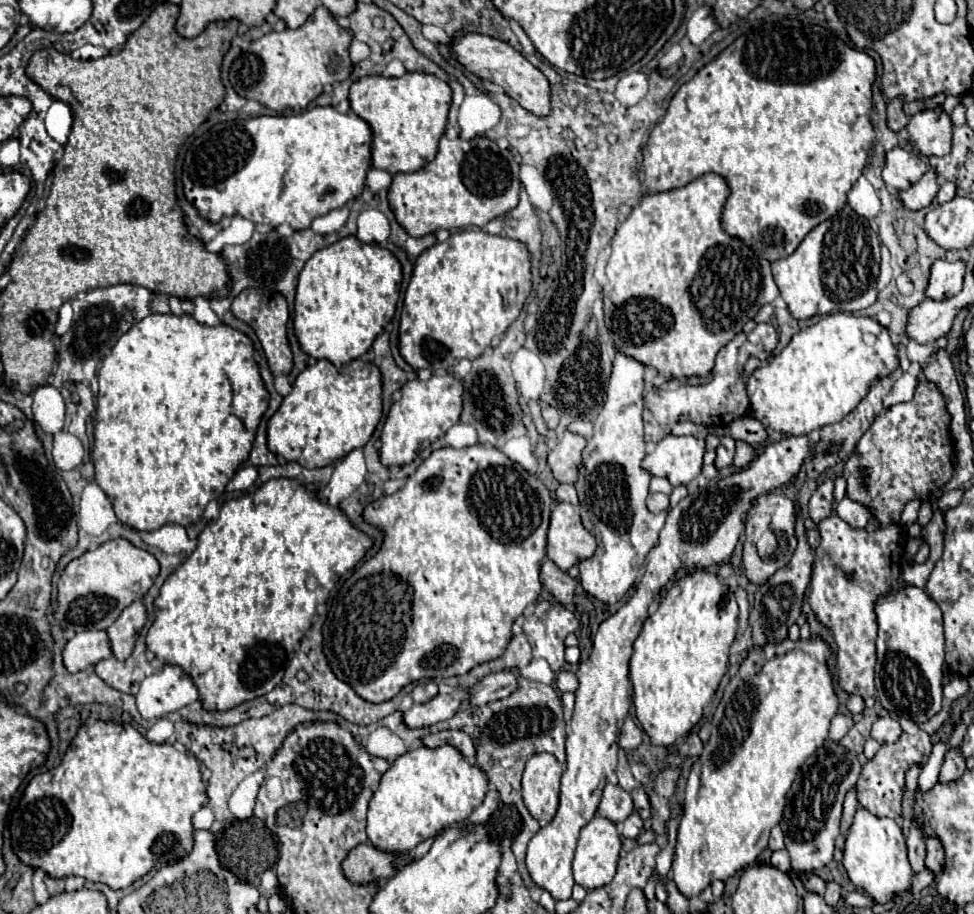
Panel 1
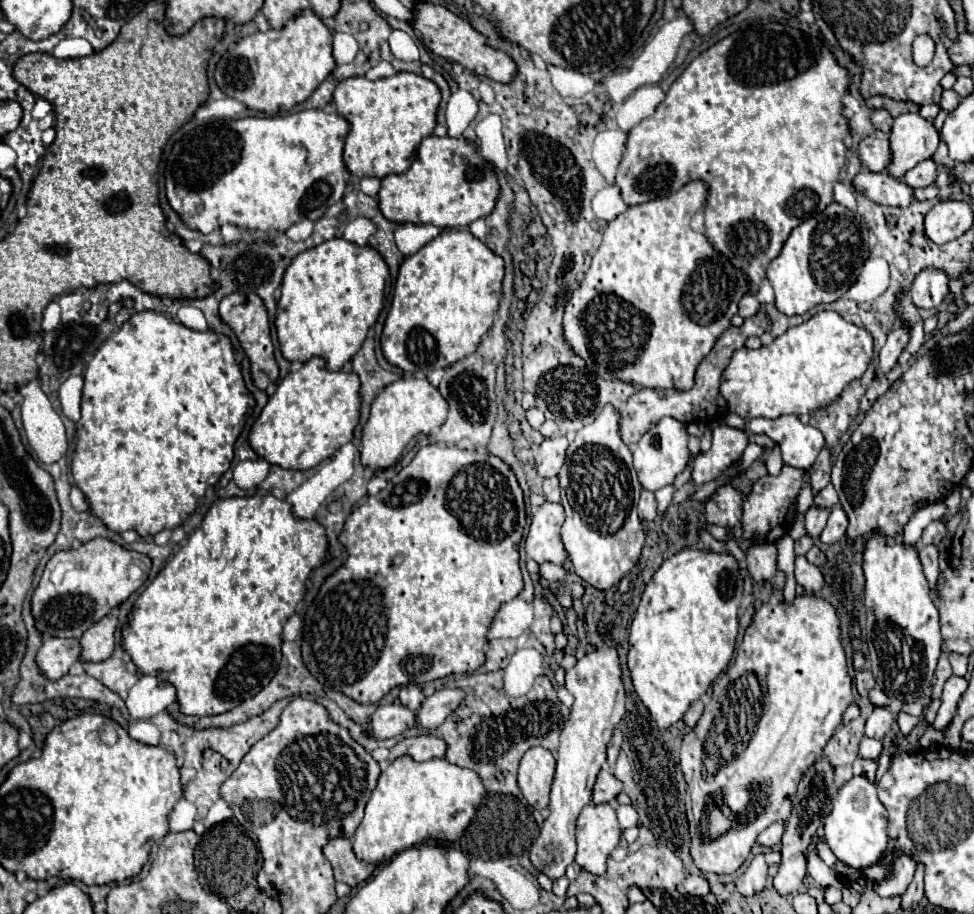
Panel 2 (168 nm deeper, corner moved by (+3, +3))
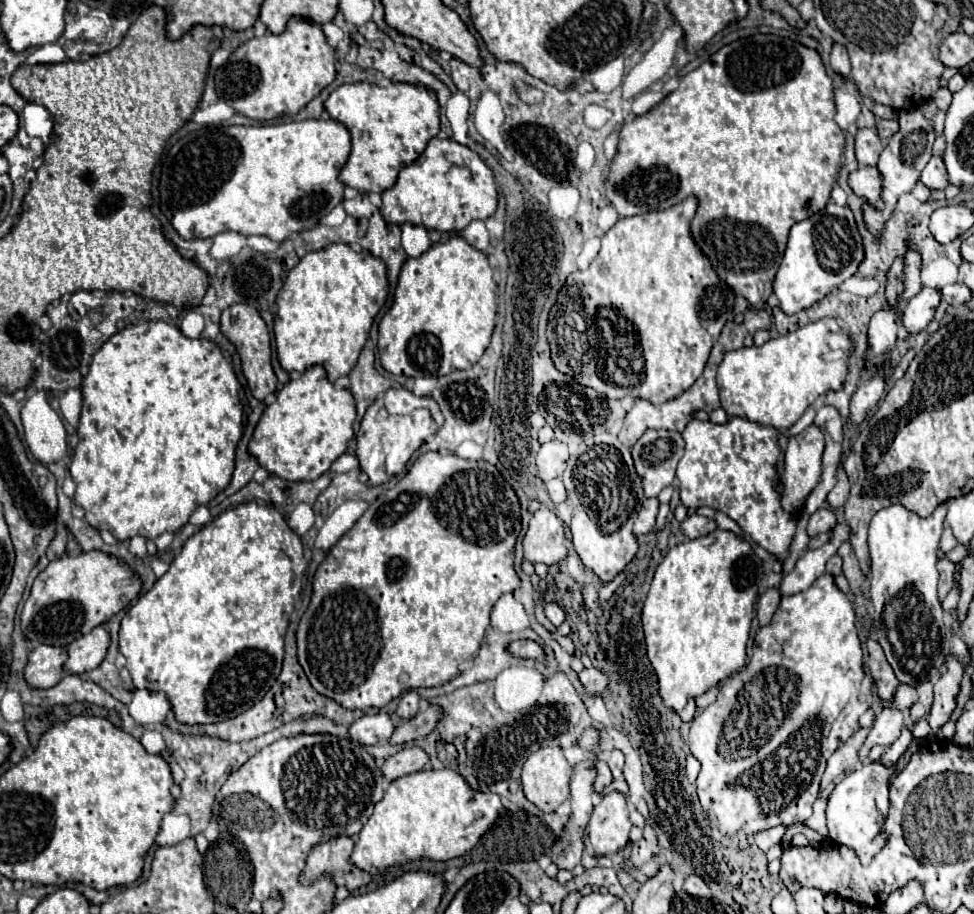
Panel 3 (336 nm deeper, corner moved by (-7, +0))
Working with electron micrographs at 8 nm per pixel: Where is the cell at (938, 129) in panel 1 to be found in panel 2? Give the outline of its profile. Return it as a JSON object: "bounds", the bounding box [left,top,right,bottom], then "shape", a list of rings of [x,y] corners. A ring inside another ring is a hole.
{"bounds":[887,114,939,178],"shape":[[[901,114],[895,118],[891,130],[891,164],[887,172],[895,178],[901,178],[907,170],[919,162],[931,158],[939,146],[939,132],[933,126],[933,120],[925,120],[919,114]]]}

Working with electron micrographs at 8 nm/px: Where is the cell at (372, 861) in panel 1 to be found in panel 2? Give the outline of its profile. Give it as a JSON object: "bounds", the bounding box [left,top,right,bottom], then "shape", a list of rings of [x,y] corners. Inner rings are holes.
{"bounds":[325,838,375,886],"shape":[[[349,838],[329,840],[329,844],[325,846],[325,856],[329,858],[329,862],[333,866],[335,880],[345,882],[349,886],[357,886],[357,884],[365,882],[375,870],[373,864],[363,862],[355,856],[353,842]]]}

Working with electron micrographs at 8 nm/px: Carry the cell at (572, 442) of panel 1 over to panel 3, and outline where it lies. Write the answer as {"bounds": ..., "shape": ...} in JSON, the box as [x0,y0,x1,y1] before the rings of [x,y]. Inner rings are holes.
{"bounds":[537,441,569,483],"shape":[[[549,441],[545,445],[541,445],[539,453],[537,453],[537,469],[539,469],[539,477],[547,483],[555,477],[561,477],[565,467],[569,461],[569,453],[567,453],[567,445],[561,441]]]}

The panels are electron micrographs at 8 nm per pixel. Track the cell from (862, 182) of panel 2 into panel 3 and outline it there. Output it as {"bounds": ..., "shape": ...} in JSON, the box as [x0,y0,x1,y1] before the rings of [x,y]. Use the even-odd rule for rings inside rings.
{"bounds":[847,167,881,203],"shape":[[[859,167],[851,171],[847,183],[855,195],[867,199],[869,203],[875,203],[875,199],[879,199],[881,183],[879,183],[879,171],[875,171],[875,167]]]}

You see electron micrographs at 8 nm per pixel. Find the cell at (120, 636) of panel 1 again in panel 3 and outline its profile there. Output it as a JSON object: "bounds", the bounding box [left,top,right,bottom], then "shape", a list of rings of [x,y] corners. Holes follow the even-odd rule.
{"bounds":[63,625,111,675],"shape":[[[103,625],[95,627],[91,633],[75,639],[67,647],[69,659],[65,661],[63,669],[73,673],[73,675],[93,671],[103,661],[103,655],[105,655],[105,651],[109,647],[109,641],[111,641],[109,631]]]}

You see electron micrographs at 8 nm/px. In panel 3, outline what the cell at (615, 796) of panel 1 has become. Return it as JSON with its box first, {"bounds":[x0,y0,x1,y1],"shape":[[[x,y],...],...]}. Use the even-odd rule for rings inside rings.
{"bounds":[593,759,613,793],"shape":[[[595,759],[595,761],[597,761],[597,763],[595,763],[597,777],[595,777],[593,789],[595,789],[595,793],[601,793],[603,787],[607,787],[607,785],[613,781],[613,777],[611,777],[611,771],[609,771],[609,767],[607,767],[605,761],[601,761],[601,759]]]}

